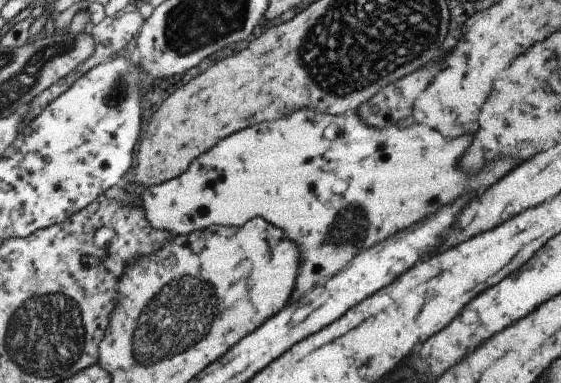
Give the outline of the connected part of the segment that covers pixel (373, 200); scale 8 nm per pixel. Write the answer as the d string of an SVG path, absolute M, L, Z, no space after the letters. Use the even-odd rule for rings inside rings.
M303 108L285 119L261 122L251 129L227 136L194 159L185 173L162 184L146 187L139 201L151 227L177 236L186 236L209 226L241 227L249 221L249 213L255 213L257 217L261 215L271 225L283 229L285 237L300 249L300 271L289 305L337 275L359 251L413 227L460 197L487 191L515 165L513 159L503 159L484 166L478 174L468 176L460 170L458 163L473 137L444 138L441 132L417 122L403 129L390 125L378 130L367 125L356 111L332 116ZM329 127L335 131L333 137L325 135Z

